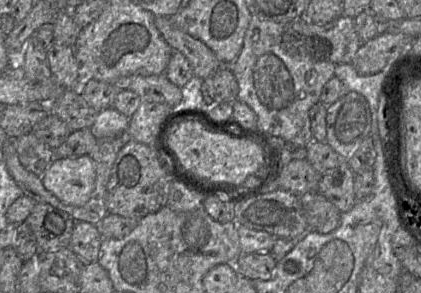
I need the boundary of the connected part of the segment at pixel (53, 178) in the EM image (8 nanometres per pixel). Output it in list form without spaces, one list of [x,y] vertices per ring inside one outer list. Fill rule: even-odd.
[[[89,155],[54,158],[41,176],[45,189],[62,203],[82,206],[95,187],[95,166]]]

